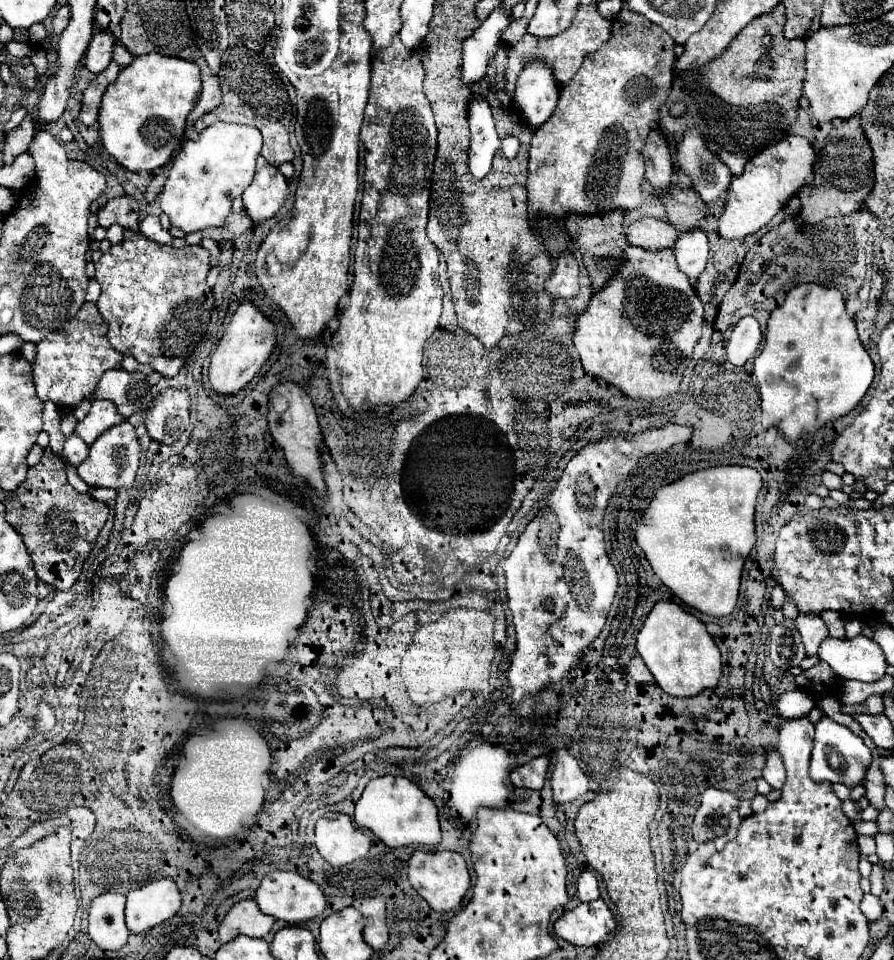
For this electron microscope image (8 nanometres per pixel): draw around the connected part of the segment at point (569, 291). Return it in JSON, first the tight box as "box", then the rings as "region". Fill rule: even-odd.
{"box":[546,253,578,299],"region":[[[570,253],[556,259],[554,275],[546,281],[546,291],[552,299],[574,299],[578,295],[578,263]]]}

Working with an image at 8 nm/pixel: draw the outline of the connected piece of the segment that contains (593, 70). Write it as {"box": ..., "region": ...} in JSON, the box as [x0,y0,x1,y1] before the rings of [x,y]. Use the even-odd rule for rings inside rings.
{"box":[528,7,674,225],"region":[[[622,7],[612,21],[612,37],[598,51],[584,57],[582,67],[562,89],[558,107],[550,121],[534,131],[528,159],[528,215],[532,225],[538,217],[562,219],[568,215],[596,215],[606,211],[632,211],[642,205],[644,155],[642,149],[650,131],[660,123],[660,107],[664,105],[672,85],[674,39],[646,17]]]}

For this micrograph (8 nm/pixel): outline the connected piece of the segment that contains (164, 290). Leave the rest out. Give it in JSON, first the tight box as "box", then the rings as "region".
{"box":[96,231,214,377],"region":[[[124,231],[124,241],[112,245],[112,249],[104,253],[96,263],[96,281],[102,287],[96,307],[108,321],[108,341],[114,345],[114,349],[118,349],[122,355],[134,357],[138,363],[150,365],[164,377],[174,377],[192,355],[196,345],[202,341],[210,323],[214,297],[210,287],[206,285],[208,271],[208,251],[200,245],[174,249],[170,245],[150,241],[142,233]]]}

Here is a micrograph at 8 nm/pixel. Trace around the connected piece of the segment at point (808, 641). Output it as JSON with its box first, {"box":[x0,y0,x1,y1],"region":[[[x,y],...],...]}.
{"box":[796,617,828,655],"region":[[[796,617],[796,627],[802,635],[802,643],[808,655],[818,655],[820,643],[828,637],[828,627],[822,617]]]}

